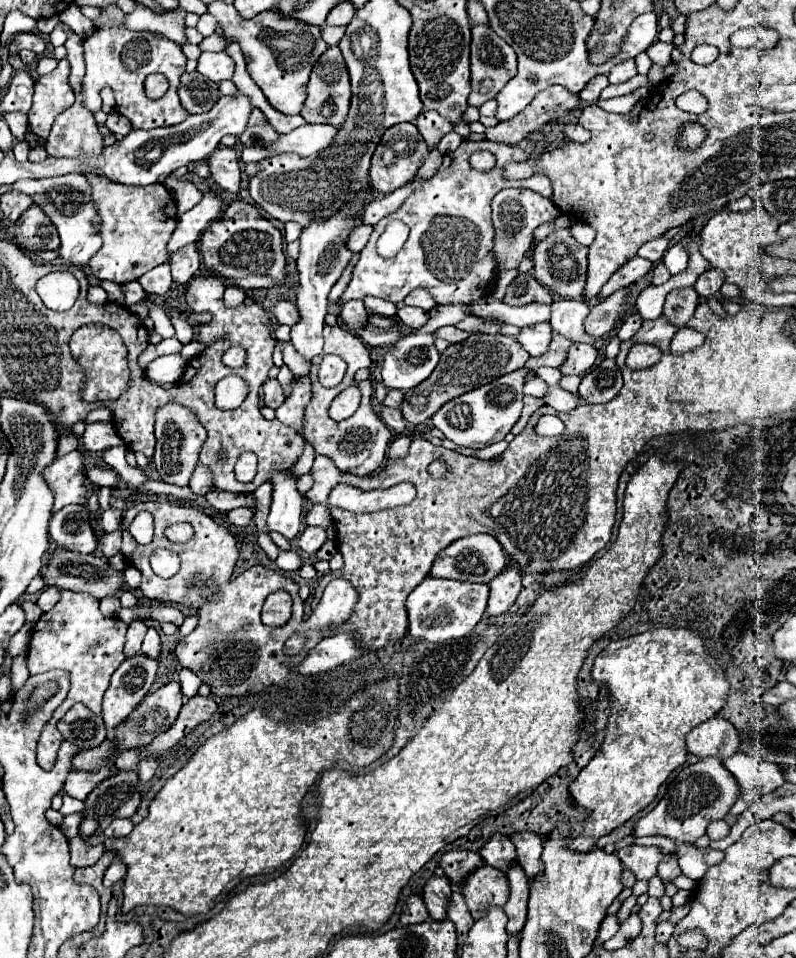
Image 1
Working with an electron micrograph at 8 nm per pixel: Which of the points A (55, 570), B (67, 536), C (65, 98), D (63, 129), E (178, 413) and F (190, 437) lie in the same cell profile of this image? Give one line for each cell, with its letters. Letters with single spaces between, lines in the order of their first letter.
A
B
C
D
E F

